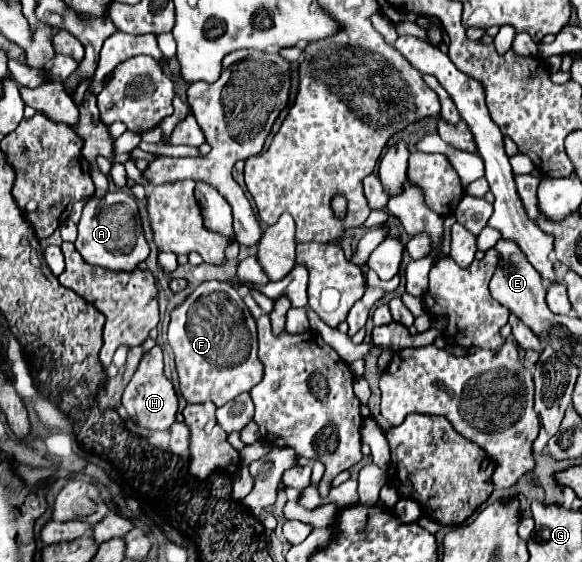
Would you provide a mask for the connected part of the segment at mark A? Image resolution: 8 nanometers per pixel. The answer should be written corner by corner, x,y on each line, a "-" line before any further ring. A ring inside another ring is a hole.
109,191
103,197
89,197
83,205
75,249
89,265
107,267
113,271
131,271
149,255
149,245
143,235
141,217
135,197
125,191

